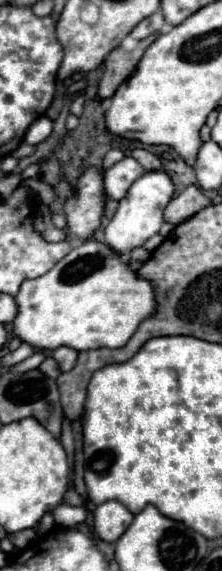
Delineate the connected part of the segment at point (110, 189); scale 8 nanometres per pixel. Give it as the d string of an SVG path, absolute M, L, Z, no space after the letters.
M126 156L124 160L120 160L110 170L104 172L104 190L110 198L120 200L126 196L132 182L138 180L142 174L144 168L140 168L140 164L132 156Z

